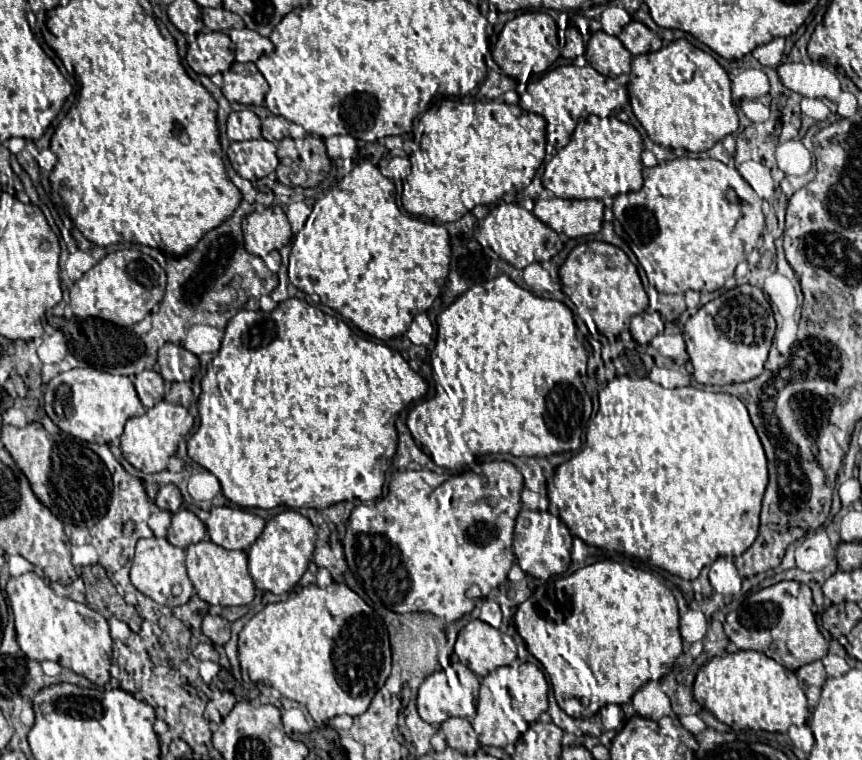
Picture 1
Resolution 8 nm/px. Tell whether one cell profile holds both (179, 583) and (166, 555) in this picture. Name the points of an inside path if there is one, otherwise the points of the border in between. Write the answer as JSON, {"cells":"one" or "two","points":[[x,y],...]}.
{"cells":"one","points":[[169,569]]}

